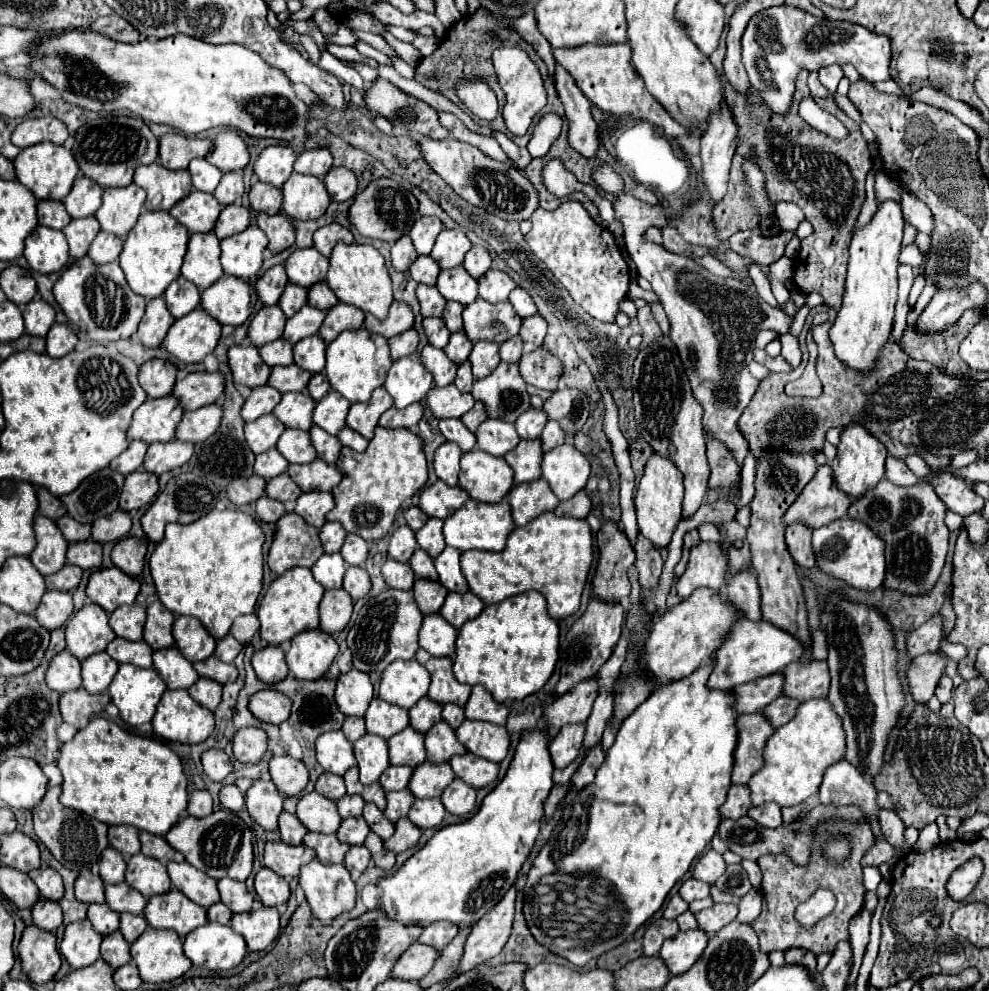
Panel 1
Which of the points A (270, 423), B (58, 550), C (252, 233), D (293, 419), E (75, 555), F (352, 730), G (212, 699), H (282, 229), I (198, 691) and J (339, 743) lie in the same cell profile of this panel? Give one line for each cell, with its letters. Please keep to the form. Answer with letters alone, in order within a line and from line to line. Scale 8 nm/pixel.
A
B
C
D
E
F
G I
H
J

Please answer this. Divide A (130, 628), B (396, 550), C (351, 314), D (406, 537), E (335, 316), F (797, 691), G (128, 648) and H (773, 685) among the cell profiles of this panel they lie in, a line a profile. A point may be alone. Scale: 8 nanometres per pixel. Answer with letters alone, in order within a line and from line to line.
A
B D
C E
F
G
H

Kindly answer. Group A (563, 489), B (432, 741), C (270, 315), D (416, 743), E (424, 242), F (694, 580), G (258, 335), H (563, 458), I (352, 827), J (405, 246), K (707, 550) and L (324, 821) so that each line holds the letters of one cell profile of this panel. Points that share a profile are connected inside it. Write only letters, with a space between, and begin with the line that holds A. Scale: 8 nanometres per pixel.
A H
B
C G
D
E
F K
I
J
L

